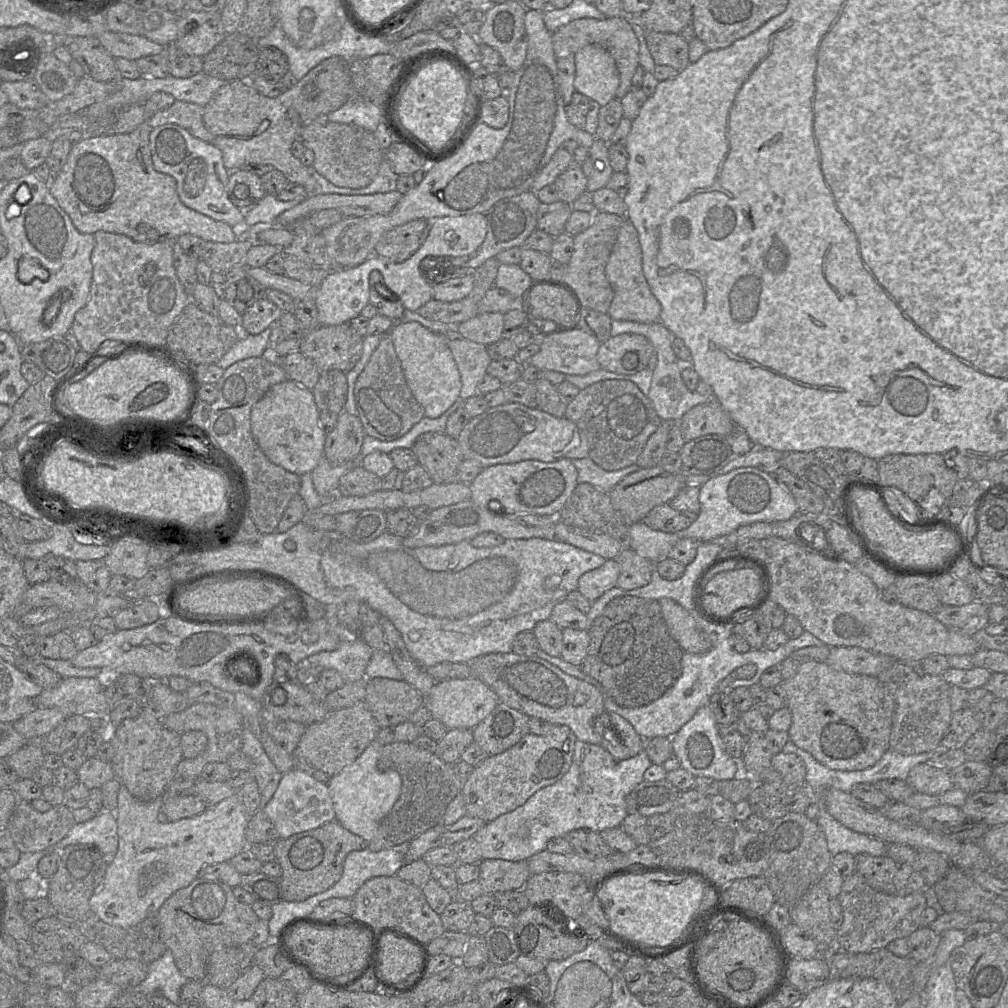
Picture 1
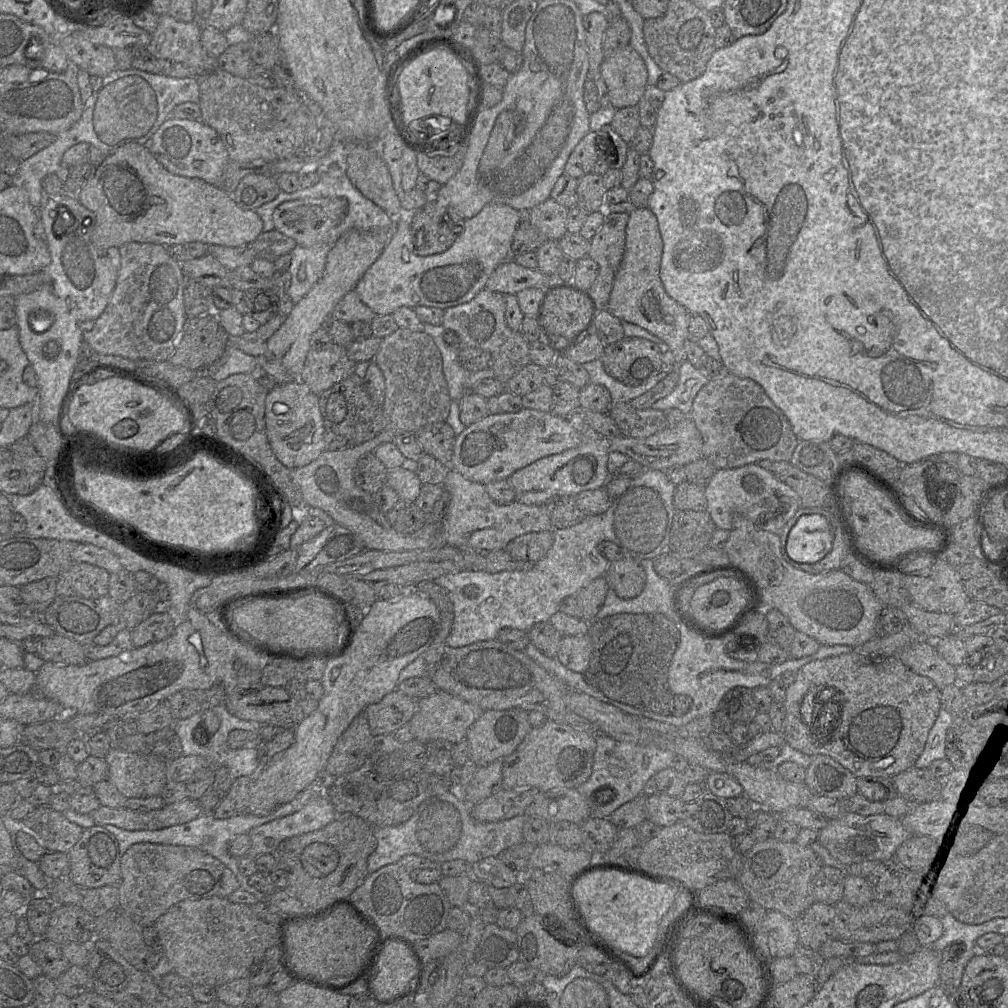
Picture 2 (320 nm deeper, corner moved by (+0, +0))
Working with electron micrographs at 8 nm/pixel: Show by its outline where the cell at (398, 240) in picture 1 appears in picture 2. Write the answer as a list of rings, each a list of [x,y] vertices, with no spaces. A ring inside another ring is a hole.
[[[430,198],[422,209],[411,215],[414,252],[419,256],[449,249],[464,230],[465,220],[450,205],[436,205]]]

